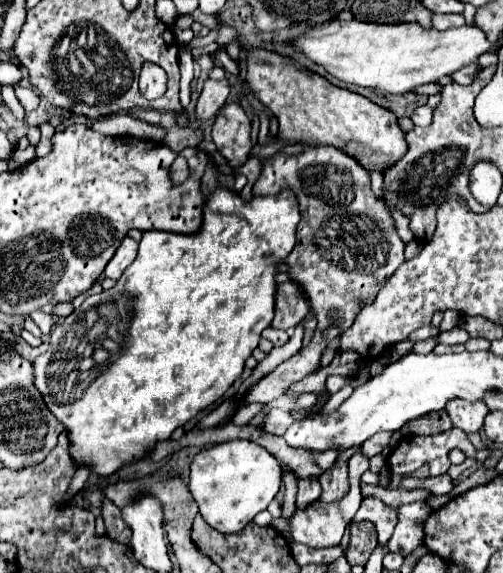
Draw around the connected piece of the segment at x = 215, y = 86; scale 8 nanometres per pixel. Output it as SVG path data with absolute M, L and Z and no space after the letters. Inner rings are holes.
M208 79L204 83L204 89L202 89L200 99L196 103L196 119L204 121L204 119L210 119L212 115L216 115L218 109L226 103L228 93L230 93L228 79L222 79L222 81Z

